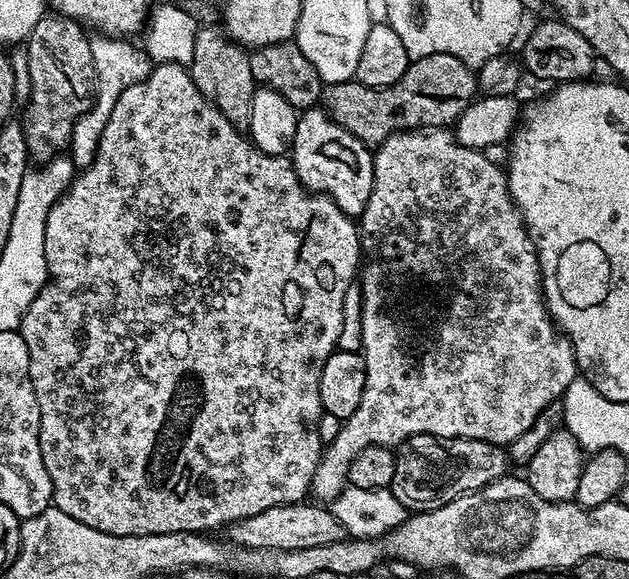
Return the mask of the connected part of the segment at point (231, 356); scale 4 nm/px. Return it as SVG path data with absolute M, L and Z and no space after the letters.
M157 64L150 70L149 77L133 86L128 86L115 102L115 108L106 119L102 136L98 140L94 160L86 168L74 175L69 188L51 206L47 214L47 230L45 231L45 253L47 254L47 270L49 279L39 290L35 302L23 314L20 334L23 342L27 342L29 351L29 373L31 386L35 386L35 402L39 402L39 450L43 454L43 466L47 466L47 474L53 487L53 504L63 510L63 514L71 514L79 522L91 526L95 530L103 530L116 536L142 536L143 534L171 534L172 532L208 533L209 528L221 528L234 524L237 520L251 518L262 510L280 504L300 504L310 495L313 487L313 475L321 461L323 439L317 433L317 423L323 420L321 403L319 402L319 374L323 370L323 362L338 347L343 322L344 294L347 288L355 283L359 265L363 260L361 251L361 233L354 217L343 214L339 206L329 196L319 192L311 192L299 182L297 172L293 169L292 159L288 155L272 156L263 154L263 150L253 147L253 141L242 129L236 128L203 94L199 94L199 86L189 77L188 67L180 64Z

